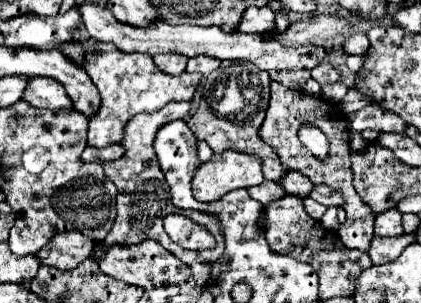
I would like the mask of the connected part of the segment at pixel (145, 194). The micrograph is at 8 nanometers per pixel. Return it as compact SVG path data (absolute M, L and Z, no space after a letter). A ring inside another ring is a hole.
M171 101L163 109L159 109L155 113L147 113L147 115L135 115L127 123L127 129L125 129L125 135L123 135L123 141L121 141L121 145L125 147L125 155L115 159L115 161L103 163L103 171L105 171L107 179L111 179L115 183L115 187L117 187L117 219L115 219L115 225L113 225L113 229L109 231L109 235L105 237L103 243L105 245L113 245L113 243L133 245L133 243L141 243L145 239L155 239L167 251L171 251L177 259L181 259L185 265L189 265L197 285L205 285L209 281L209 277L211 277L211 265L221 257L223 247L225 247L225 241L223 241L225 237L219 235L219 229L217 229L219 217L215 217L211 213L201 213L201 211L177 209L171 203L169 185L167 185L167 181L163 177L163 171L161 171L161 167L157 163L157 157L155 157L155 151L153 151L155 131L159 127L163 127L165 123L169 123L169 121L185 119L189 115L189 109L191 109L191 103L187 103L187 101ZM169 213L181 213L181 215L187 215L193 221L205 225L211 233L217 235L217 247L213 251L203 251L203 255L195 255L195 251L185 251L183 247L177 247L163 229L163 219Z

